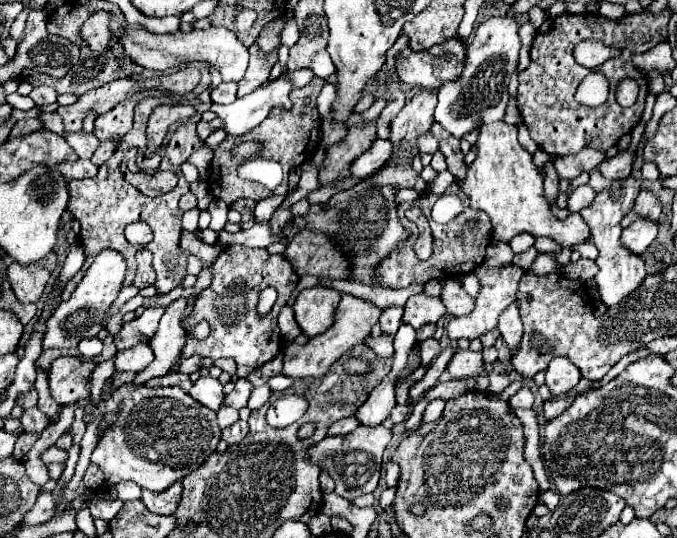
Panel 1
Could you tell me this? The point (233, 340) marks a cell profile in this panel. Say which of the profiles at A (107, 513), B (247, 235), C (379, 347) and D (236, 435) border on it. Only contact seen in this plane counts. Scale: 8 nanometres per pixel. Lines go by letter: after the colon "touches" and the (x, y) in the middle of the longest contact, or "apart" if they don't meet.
A: apart
B: touches (251, 246)
C: apart
D: apart

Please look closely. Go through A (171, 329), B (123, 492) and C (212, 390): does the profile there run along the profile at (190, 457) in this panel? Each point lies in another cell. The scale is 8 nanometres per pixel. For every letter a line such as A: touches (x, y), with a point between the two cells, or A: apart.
A: touches (139, 383)
B: touches (130, 481)
C: touches (200, 402)

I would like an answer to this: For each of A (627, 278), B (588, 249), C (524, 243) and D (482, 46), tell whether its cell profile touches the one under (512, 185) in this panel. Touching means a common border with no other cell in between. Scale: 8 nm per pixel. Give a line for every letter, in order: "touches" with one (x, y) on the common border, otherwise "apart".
A: touches (586, 224)
B: touches (580, 243)
C: touches (523, 232)
D: touches (488, 122)

